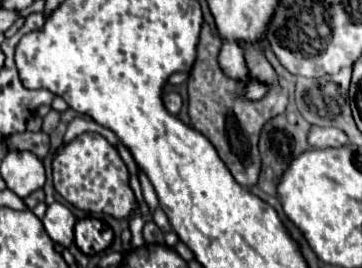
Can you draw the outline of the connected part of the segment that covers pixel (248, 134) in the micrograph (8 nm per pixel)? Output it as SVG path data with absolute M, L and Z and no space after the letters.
M203 23L201 27L201 35L199 35L199 43L197 43L197 57L195 57L195 65L189 73L189 119L191 125L203 133L217 149L219 157L227 163L231 175L235 177L235 181L241 187L255 187L259 181L259 173L263 169L261 163L261 153L259 153L259 133L263 129L263 125L281 115L285 111L287 105L287 95L285 91L279 87L279 79L275 69L271 67L271 63L263 57L261 51L253 49L251 45L243 43L245 53L247 53L247 63L251 65L251 73L269 83L271 91L267 97L263 97L263 101L251 103L251 101L243 101L239 97L239 89L241 85L231 81L229 77L223 75L223 71L217 65L217 53L219 53L219 37L211 33L209 25Z

